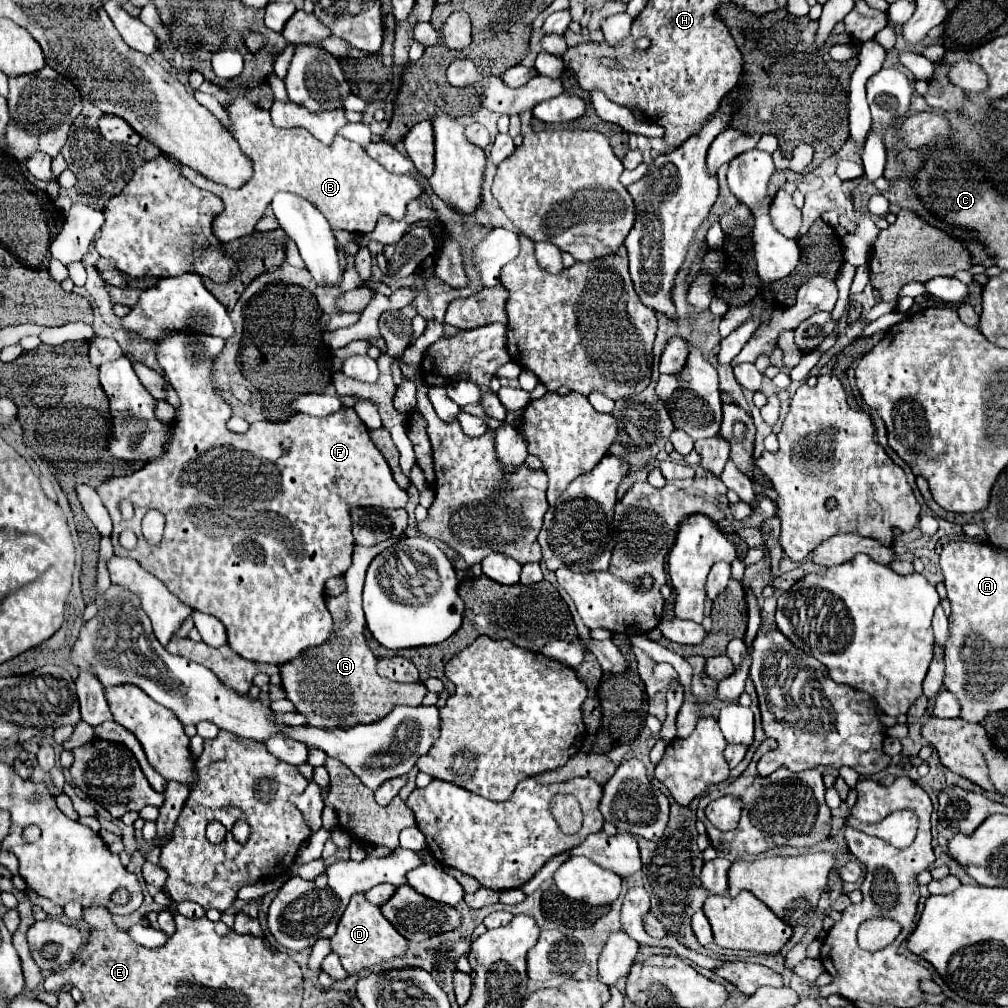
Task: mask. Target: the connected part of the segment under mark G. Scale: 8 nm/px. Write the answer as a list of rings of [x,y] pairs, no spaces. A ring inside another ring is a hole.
[[[399,535],[395,539],[389,539],[385,543],[377,543],[373,547],[361,547],[355,545],[353,551],[353,563],[347,569],[345,583],[347,589],[345,593],[341,593],[339,597],[327,597],[327,609],[333,615],[333,635],[329,643],[323,643],[321,647],[309,649],[305,651],[305,655],[299,655],[297,661],[293,663],[285,663],[281,665],[281,679],[283,679],[283,689],[287,699],[295,705],[295,711],[301,713],[307,719],[307,727],[321,727],[321,729],[337,729],[337,727],[355,727],[359,723],[377,723],[379,719],[383,719],[385,715],[391,713],[393,707],[397,705],[421,705],[421,699],[427,695],[427,687],[423,683],[397,683],[391,681],[383,675],[377,673],[377,657],[373,655],[373,651],[367,645],[365,639],[365,615],[361,609],[361,591],[363,591],[363,581],[365,581],[365,571],[369,567],[369,563],[373,561],[375,555],[379,555],[381,551],[385,551],[389,545],[397,543],[399,539],[403,539],[405,535]]]

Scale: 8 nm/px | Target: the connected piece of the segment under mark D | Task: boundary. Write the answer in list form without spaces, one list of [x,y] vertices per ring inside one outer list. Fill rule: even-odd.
[[[349,903],[339,921],[337,933],[331,939],[331,951],[339,955],[341,965],[349,975],[359,975],[373,965],[403,957],[407,953],[407,939],[381,915],[379,907],[369,903]]]

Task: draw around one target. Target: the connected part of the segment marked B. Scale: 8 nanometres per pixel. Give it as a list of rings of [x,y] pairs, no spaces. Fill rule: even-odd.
[[[235,95],[231,99],[231,103],[227,105],[227,115],[229,115],[229,127],[225,129],[233,135],[241,151],[253,163],[253,177],[243,187],[229,189],[221,183],[203,177],[199,171],[193,171],[191,167],[179,163],[175,157],[161,153],[169,161],[173,161],[179,167],[181,175],[189,179],[193,185],[209,189],[223,199],[225,209],[213,221],[213,235],[221,243],[253,233],[255,223],[263,217],[275,193],[281,191],[295,193],[313,203],[327,217],[333,229],[343,229],[361,235],[375,229],[377,217],[381,213],[389,215],[391,219],[403,219],[407,203],[419,197],[419,185],[415,179],[407,175],[389,173],[385,167],[373,161],[361,145],[341,135],[335,135],[333,143],[325,145],[319,139],[315,139],[307,129],[301,127],[279,129],[273,125],[269,111],[255,105],[245,95],[243,97]]]

